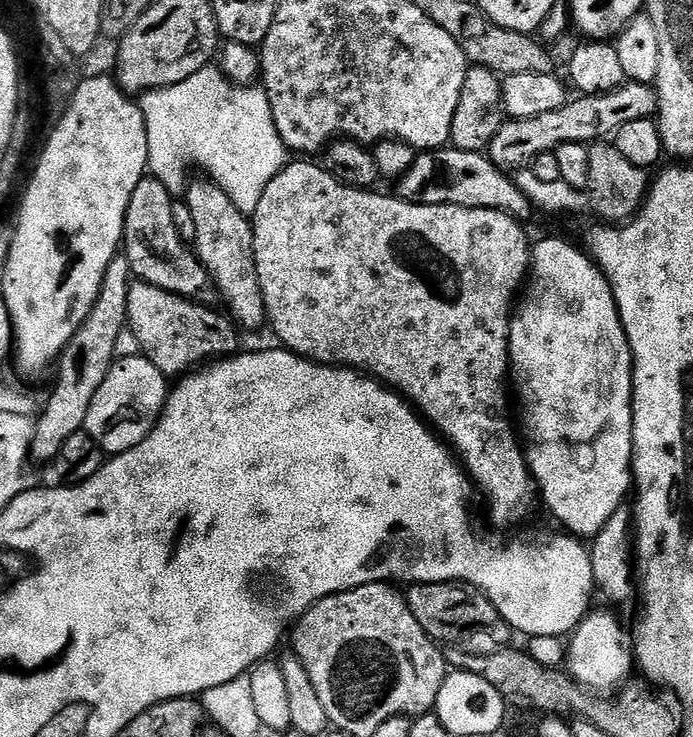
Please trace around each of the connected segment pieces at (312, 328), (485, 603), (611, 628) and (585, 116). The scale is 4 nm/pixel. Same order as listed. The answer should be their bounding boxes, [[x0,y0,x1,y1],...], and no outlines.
[[251,162,534,528],[406,582,510,656],[566,611,634,694],[486,82,656,170]]

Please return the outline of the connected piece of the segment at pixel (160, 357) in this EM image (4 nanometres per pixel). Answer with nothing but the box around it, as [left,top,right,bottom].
[127,282,242,378]

